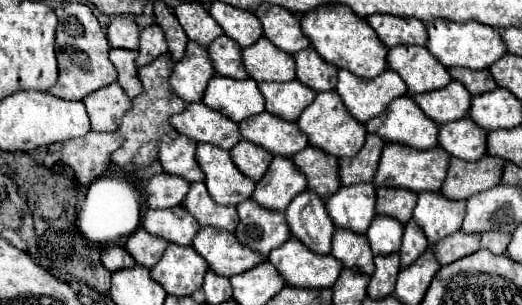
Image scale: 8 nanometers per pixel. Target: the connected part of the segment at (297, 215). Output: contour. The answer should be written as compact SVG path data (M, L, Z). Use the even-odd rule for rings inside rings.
M306 189L292 199L286 209L290 233L298 237L310 251L328 255L332 247L334 223L326 213L326 203L314 191Z

